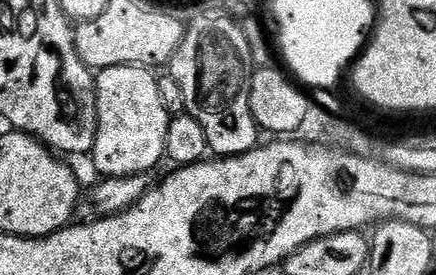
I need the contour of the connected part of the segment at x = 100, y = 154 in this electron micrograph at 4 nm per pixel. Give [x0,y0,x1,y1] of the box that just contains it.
[91,64,170,177]

